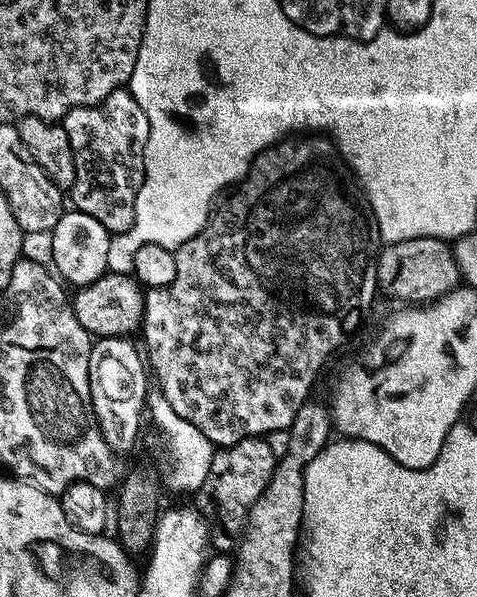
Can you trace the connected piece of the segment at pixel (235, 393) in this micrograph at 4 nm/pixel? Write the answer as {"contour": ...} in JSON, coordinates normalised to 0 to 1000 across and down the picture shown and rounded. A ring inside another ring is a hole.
{"contour":[[[618,213],[616,218],[602,218],[597,224],[560,238],[547,250],[532,251],[532,256],[535,266],[528,268],[516,296],[482,322],[493,325],[476,323],[442,350],[430,382],[365,420],[369,469],[325,486],[308,484],[298,503],[294,561],[306,571],[302,600],[321,638],[340,653],[346,668],[361,677],[371,697],[407,710],[457,750],[478,750],[514,734],[568,730],[581,720],[606,722],[612,704],[621,704],[621,690],[629,690],[629,683],[652,665],[650,652],[656,650],[675,611],[690,603],[692,591],[723,570],[725,559],[738,558],[757,543],[767,518],[784,503],[784,491],[792,492],[797,486],[788,412],[784,419],[788,392],[765,347],[755,338],[751,342],[734,322],[734,313],[759,313],[759,296],[742,283],[734,266],[725,265],[704,221],[681,218],[681,213]]]}

